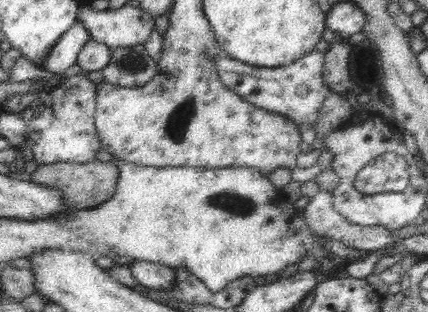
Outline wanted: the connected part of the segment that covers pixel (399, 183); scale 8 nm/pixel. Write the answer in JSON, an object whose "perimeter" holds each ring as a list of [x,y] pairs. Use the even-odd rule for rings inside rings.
{"perimeter":[[[394,152],[381,154],[371,160],[354,180],[354,187],[361,194],[401,193],[408,186],[408,165],[404,157]]]}

